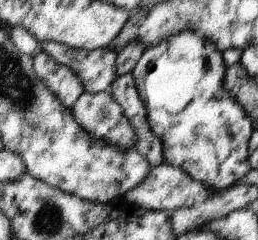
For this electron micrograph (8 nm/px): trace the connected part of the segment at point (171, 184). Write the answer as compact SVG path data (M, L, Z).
M164 162L151 172L147 183L138 184L124 194L135 210L164 211L169 215L178 208L199 205L213 196L210 188L195 184L183 170Z

